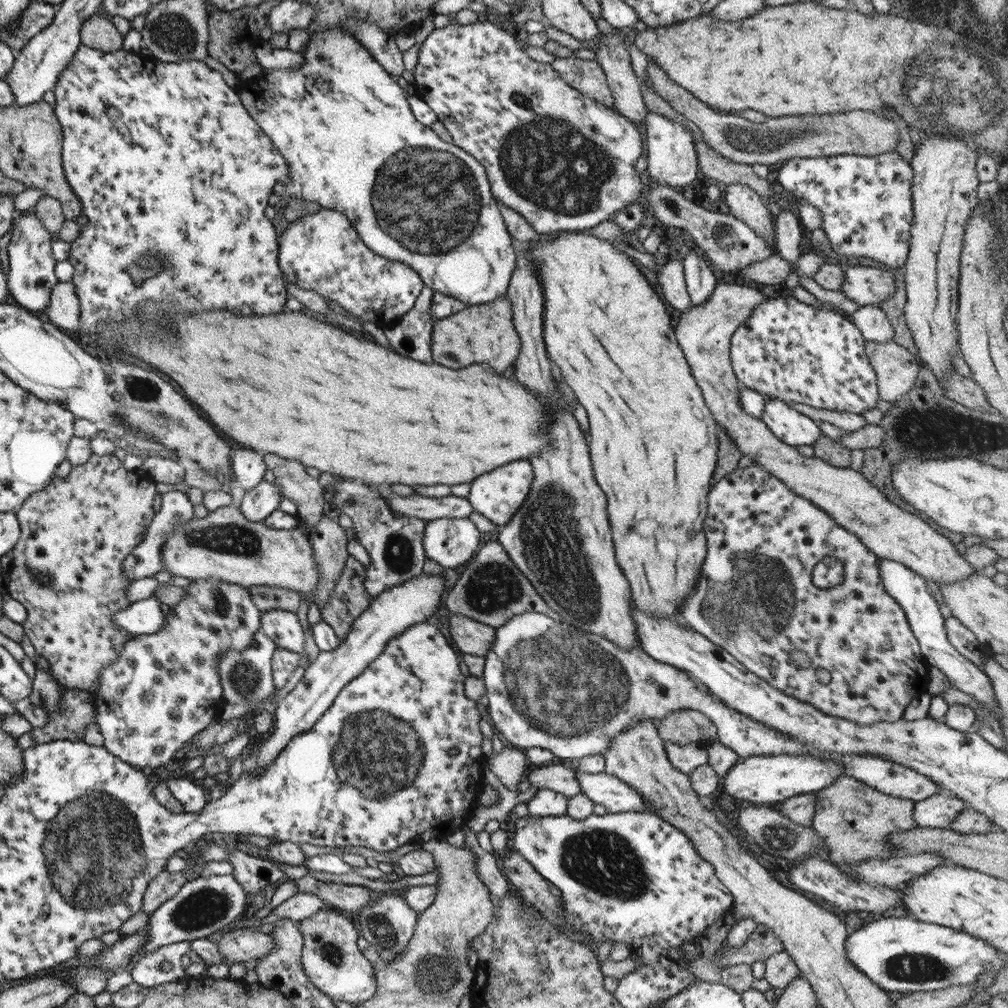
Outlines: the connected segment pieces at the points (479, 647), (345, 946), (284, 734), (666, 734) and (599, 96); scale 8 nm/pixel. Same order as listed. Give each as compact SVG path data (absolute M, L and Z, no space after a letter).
M448 614L448 632L462 653L485 657L496 636L495 627L482 624L467 616Z
M318 908L312 916L296 924L304 942L300 964L312 986L334 1002L344 1001L354 1005L360 1005L376 994L376 970L358 949L358 930L340 910Z
M424 573L380 592L374 600L369 600L368 609L360 613L352 623L351 631L345 639L331 651L320 651L315 661L305 669L300 682L280 701L275 710L276 725L270 737L259 744L257 755L251 755L248 765L251 775L263 773L271 765L279 752L290 744L290 740L308 731L317 720L332 706L338 693L384 650L388 639L398 636L406 628L426 622L428 617L440 606L444 593L444 574L426 575Z
M683 708L671 712L657 724L657 731L663 741L684 745L699 741L706 744L716 740L717 727L705 714Z
M569 55L556 57L552 66L572 88L608 108L613 108L615 98L608 86L604 69L596 61Z

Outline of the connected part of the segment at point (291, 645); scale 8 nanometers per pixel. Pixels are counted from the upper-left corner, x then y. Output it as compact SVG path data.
M270 610L261 613L260 630L272 639L280 649L302 654L304 650L304 630L294 612Z

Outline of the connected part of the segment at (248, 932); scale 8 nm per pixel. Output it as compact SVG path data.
M248 923L238 930L230 931L216 942L218 952L232 963L256 962L274 949L272 935L256 930Z

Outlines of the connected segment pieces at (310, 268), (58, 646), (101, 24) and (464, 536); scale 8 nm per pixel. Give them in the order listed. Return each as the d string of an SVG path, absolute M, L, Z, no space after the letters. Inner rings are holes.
M324 207L290 223L280 237L278 264L286 282L315 290L326 301L334 300L348 312L382 329L390 328L406 314L425 287L410 265L375 254L358 236L346 215Z
M114 453L106 455L93 454L86 463L73 466L67 478L55 477L41 492L34 492L31 496L28 496L22 507L14 512L20 524L21 536L18 543L11 550L13 552L12 565L5 574L4 591L11 598L20 602L27 611L27 617L24 622L25 633L34 645L37 655L43 656L48 660L51 672L60 685L79 688L94 694L97 691L101 670L114 660L117 660L124 645L136 637L136 635L117 627L113 621L113 614L124 610L131 604L128 602L128 598L126 598L126 588L130 586L131 578L128 578L122 572L122 563L126 560L130 551L139 546L140 541L142 541L142 533L149 528L151 520L156 513L154 508L156 496L158 496L156 483L151 478L135 476L132 471L126 470L123 463L118 460Z
M102 16L88 18L80 32L82 44L102 52L118 52L123 49L124 30Z
M466 518L429 520L424 528L424 554L442 568L468 563L480 549L481 533Z

